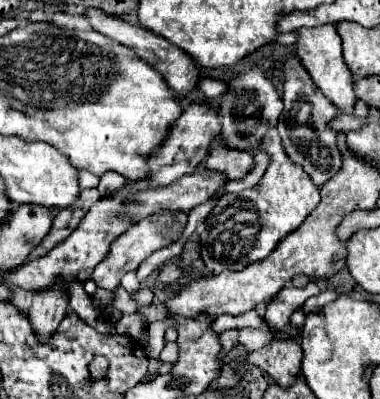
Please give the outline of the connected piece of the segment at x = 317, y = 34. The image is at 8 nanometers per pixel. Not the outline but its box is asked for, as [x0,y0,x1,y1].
[296,24,356,114]

